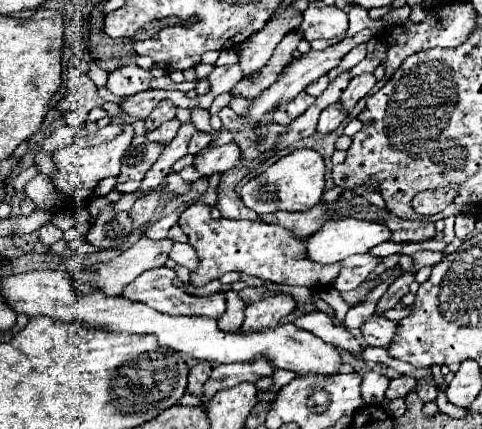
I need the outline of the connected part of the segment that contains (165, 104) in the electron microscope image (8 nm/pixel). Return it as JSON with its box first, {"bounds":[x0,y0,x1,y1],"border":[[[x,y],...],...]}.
{"bounds":[144,100,176,132],"border":[[[162,100],[158,102],[158,106],[154,108],[154,112],[146,118],[144,126],[146,126],[146,132],[152,132],[154,128],[158,128],[160,124],[168,122],[174,118],[174,112],[176,112],[176,106],[170,102],[170,100]]]}

